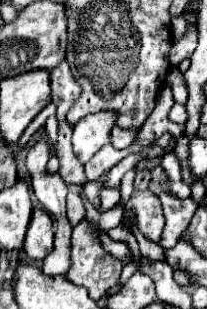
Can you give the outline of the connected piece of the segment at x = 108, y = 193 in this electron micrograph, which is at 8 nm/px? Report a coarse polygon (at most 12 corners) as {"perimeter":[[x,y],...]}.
{"perimeter":[[119,187],[101,191],[101,211],[119,201]]}

